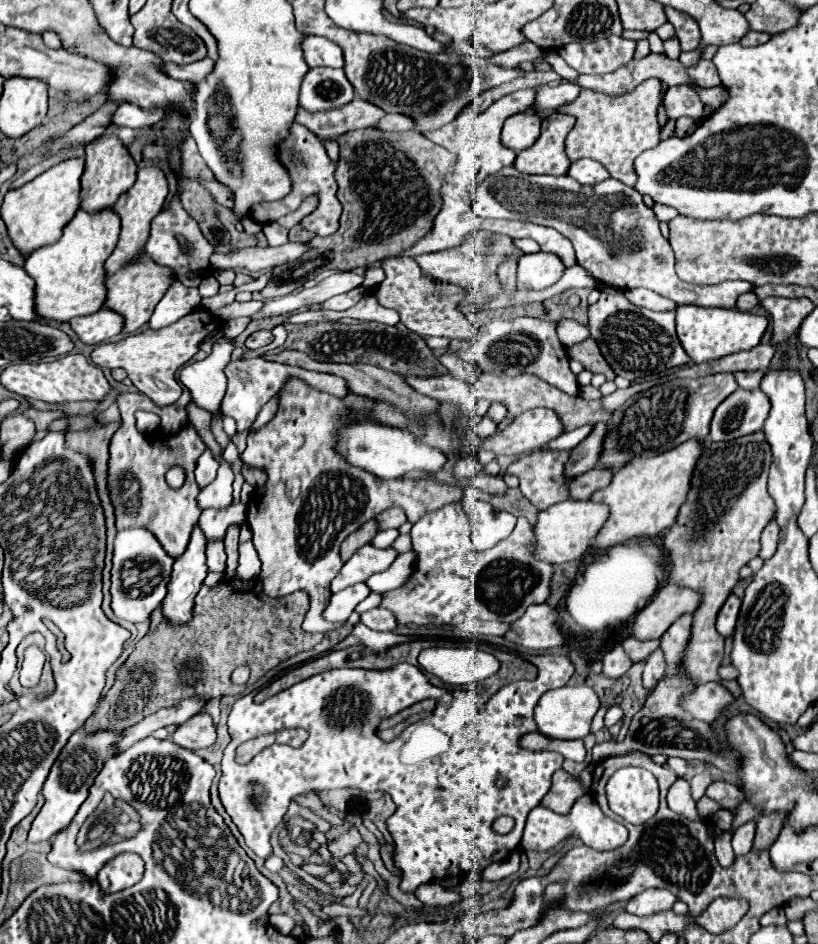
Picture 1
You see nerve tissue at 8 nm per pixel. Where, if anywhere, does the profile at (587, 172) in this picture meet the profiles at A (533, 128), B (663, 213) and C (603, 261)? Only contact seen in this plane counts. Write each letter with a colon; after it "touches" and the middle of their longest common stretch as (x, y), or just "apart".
A: apart
B: apart
C: touches (585, 184)

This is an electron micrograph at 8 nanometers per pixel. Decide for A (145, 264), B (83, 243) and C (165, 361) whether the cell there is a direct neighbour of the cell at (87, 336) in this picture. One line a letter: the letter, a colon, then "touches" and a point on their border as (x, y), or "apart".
A: touches (117, 313)
B: touches (86, 315)
C: touches (103, 342)

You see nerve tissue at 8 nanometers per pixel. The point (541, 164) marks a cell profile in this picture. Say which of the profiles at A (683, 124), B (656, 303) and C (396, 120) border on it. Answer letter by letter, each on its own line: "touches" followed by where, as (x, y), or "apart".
A: apart
B: apart
C: apart

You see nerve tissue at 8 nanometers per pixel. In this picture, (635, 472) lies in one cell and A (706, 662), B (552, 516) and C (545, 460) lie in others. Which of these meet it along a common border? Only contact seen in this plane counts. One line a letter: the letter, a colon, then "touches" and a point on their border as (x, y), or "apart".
A: touches (687, 490)
B: touches (605, 520)
C: apart

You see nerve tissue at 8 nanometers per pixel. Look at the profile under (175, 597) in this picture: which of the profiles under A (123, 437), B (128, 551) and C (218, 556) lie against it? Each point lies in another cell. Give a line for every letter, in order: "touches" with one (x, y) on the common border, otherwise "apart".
A: touches (188, 542)
B: touches (167, 582)
C: touches (205, 558)

